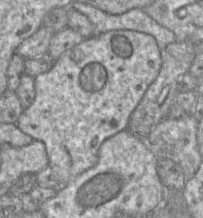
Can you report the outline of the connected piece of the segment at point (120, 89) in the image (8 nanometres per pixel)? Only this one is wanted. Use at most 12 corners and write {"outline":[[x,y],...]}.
{"outline":[[154,37],[84,39],[16,125],[61,185],[98,162],[159,75]]}

